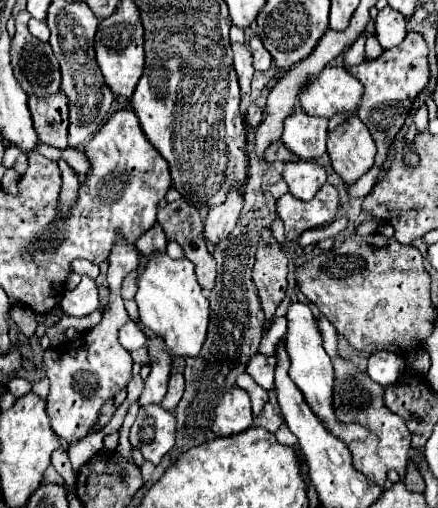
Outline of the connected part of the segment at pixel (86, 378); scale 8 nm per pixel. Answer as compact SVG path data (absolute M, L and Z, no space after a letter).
M117 237L107 261L109 261L109 269L107 269L109 303L105 305L101 323L71 343L63 343L59 347L47 349L45 359L43 359L47 377L51 383L51 391L47 397L47 415L49 415L53 431L67 443L81 441L95 425L101 405L109 397L117 395L117 391L123 389L131 379L133 359L129 351L119 345L117 333L121 325L129 321L129 315L121 299L121 283L127 273L137 269L139 251L135 245L127 243L123 237Z

